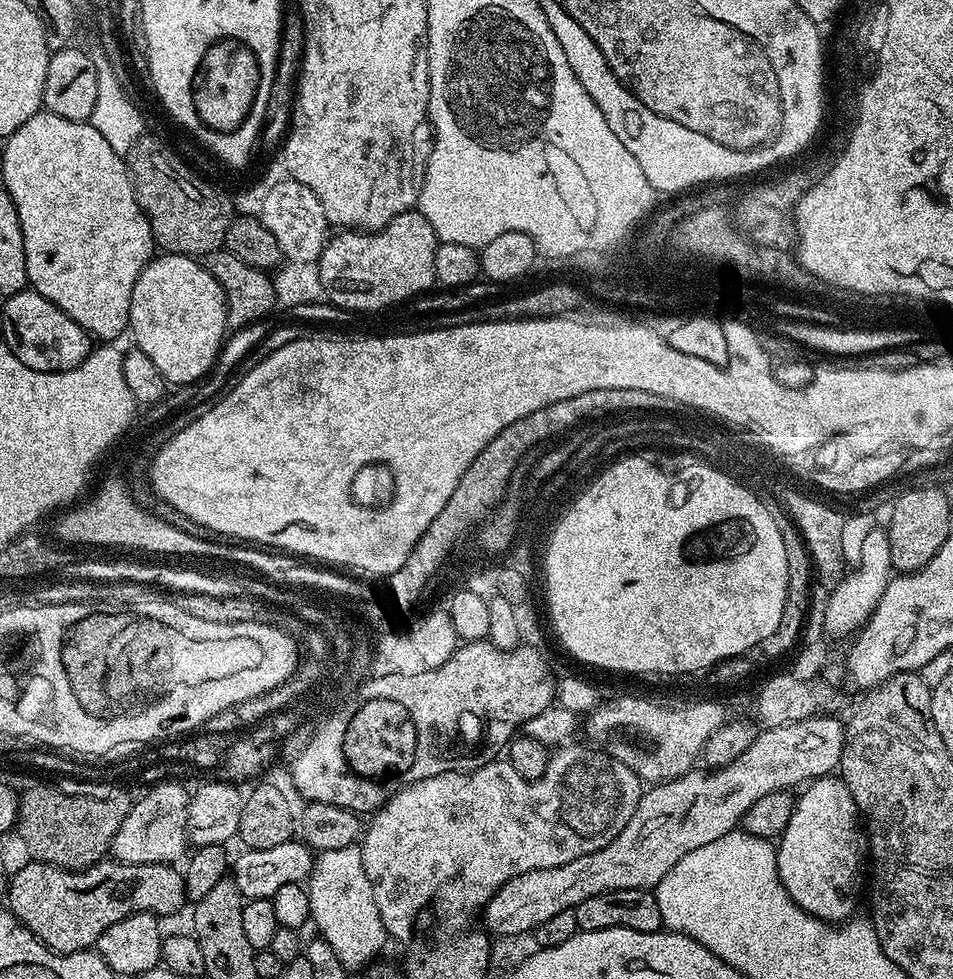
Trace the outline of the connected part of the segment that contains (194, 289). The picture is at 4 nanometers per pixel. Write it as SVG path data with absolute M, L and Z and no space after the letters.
M160 254L149 260L138 282L134 282L128 323L130 336L136 339L133 340L135 347L143 350L146 358L150 358L154 366L158 366L169 385L192 384L195 380L203 381L211 373L220 355L220 349L226 343L226 333L229 331L228 304L224 301L222 286L205 270L199 259Z

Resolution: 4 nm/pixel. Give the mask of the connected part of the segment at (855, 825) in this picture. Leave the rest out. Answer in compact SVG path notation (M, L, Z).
M829 774L821 776L818 780L813 780L803 789L801 796L795 797L790 814L790 822L786 830L778 838L778 847L776 848L776 869L780 875L780 881L783 882L785 890L790 894L790 898L804 912L809 912L811 916L816 916L820 920L829 922L844 922L853 915L856 908L856 899L860 896L860 879L866 876L866 836L862 831L862 820L856 811L856 803L850 794L850 790L845 786L843 779Z

